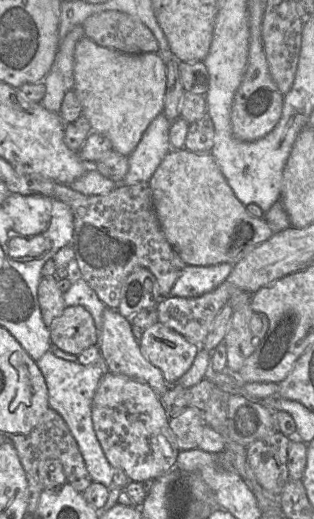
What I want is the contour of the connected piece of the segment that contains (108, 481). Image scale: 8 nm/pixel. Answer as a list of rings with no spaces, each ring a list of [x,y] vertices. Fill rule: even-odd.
[[[50,350],[36,361],[48,390],[49,407],[56,411],[66,422],[82,454],[86,469],[93,482],[101,483],[109,490],[113,484],[114,468],[107,460],[97,439],[92,421],[92,401],[102,376],[107,372],[102,356],[100,361],[82,365],[77,362],[58,358]]]

